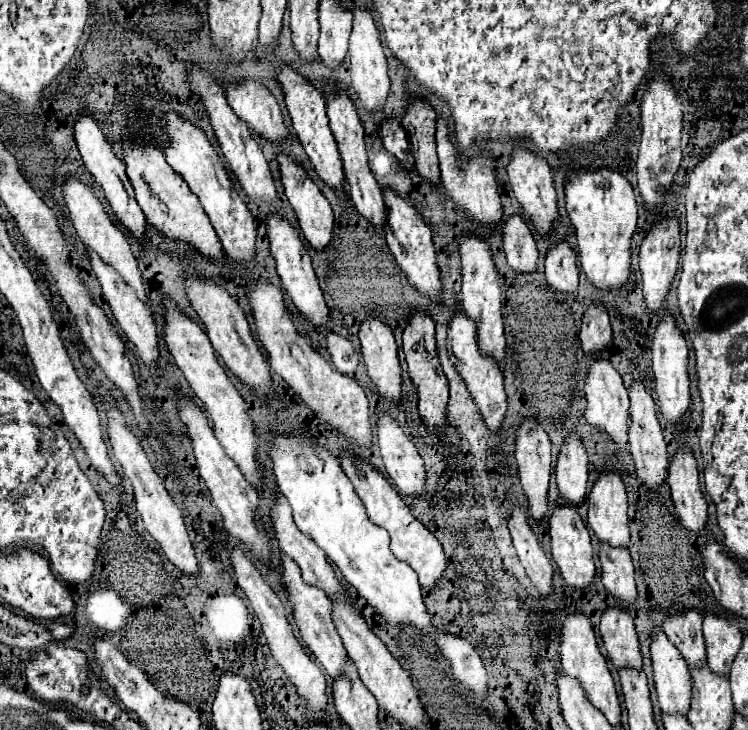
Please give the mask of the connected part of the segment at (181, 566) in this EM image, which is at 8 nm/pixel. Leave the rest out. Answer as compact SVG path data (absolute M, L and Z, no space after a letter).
M110 400L110 410L108 414L108 434L110 434L110 444L112 444L112 454L114 458L120 462L124 476L132 482L134 488L134 500L136 500L136 510L144 520L146 530L150 532L150 536L162 546L166 558L186 576L198 576L200 568L196 562L196 554L192 548L192 540L188 538L188 530L184 526L184 518L182 512L178 510L178 506L174 504L174 500L170 498L168 490L164 488L162 478L154 472L146 452L142 450L140 440L130 432L130 428L124 424L122 414L116 410L114 400Z

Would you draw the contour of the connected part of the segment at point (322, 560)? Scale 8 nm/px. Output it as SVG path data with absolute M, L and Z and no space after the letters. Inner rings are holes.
M278 494L278 502L276 502L276 506L272 508L270 514L272 514L272 520L274 520L276 536L278 536L278 540L280 540L280 550L282 550L284 554L288 554L288 556L300 566L302 580L304 580L306 584L312 584L312 586L324 590L328 596L336 596L336 592L344 592L344 596L350 596L348 590L346 590L346 588L340 584L340 580L336 578L332 566L328 564L328 560L326 560L326 556L324 556L324 552L322 552L306 534L302 534L300 528L294 524L292 508L290 508L290 504L284 500L284 496Z

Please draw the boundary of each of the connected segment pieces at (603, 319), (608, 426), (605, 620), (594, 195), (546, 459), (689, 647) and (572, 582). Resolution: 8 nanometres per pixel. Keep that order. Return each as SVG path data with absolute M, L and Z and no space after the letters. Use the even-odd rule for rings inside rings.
M590 306L582 318L580 328L580 344L586 354L598 354L608 350L612 342L612 328L608 320L608 312L604 306Z
M598 360L590 366L588 376L586 376L586 420L592 428L600 430L602 434L610 436L612 442L624 450L628 448L628 430L630 430L630 398L628 398L628 390L622 384L620 374L614 370L614 366L608 360Z
M622 606L608 608L602 614L598 628L600 628L600 636L610 662L618 670L632 668L640 672L642 656L640 656L640 646L638 646L638 636L634 630L632 616Z
M582 170L566 182L566 212L576 228L578 258L590 284L602 292L618 292L630 278L632 234L636 230L636 198L630 182L616 170Z
M524 420L516 432L516 450L514 450L516 462L518 462L518 476L522 484L522 492L528 502L528 514L540 522L544 514L548 512L548 482L550 482L550 440L544 432L544 428L534 420Z
M688 610L676 618L668 618L664 622L664 632L668 640L680 650L686 664L690 664L692 668L706 664L702 614L698 610Z
M560 506L550 516L550 536L552 536L552 558L560 568L560 574L568 586L574 586L576 590L586 590L592 586L596 578L596 566L594 566L594 550L590 544L590 534L586 524L582 522L580 514L570 506Z

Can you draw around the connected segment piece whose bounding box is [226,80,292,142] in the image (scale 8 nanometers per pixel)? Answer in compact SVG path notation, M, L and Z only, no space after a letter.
M242 82L226 90L230 108L246 126L268 142L290 142L292 134L284 124L276 98L258 82Z

